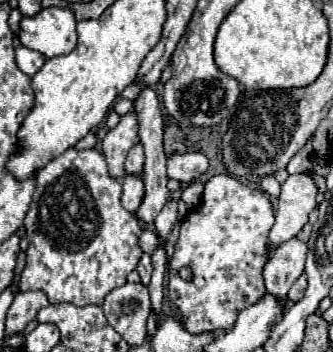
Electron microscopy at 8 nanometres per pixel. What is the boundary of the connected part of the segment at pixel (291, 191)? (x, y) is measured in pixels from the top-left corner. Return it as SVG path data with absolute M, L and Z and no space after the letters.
M295 174L289 176L287 182L281 186L277 210L275 210L275 224L269 232L269 248L277 248L281 242L287 242L297 236L297 232L307 224L309 212L317 206L317 188L309 174Z

